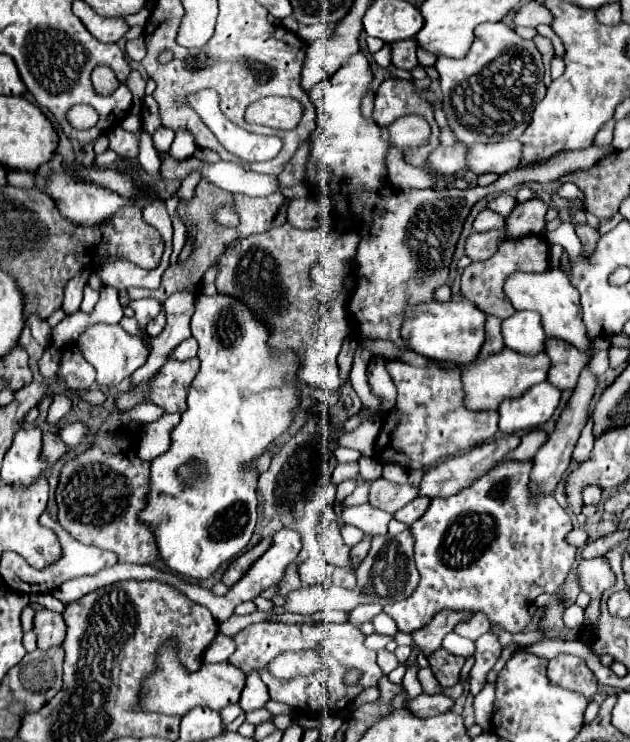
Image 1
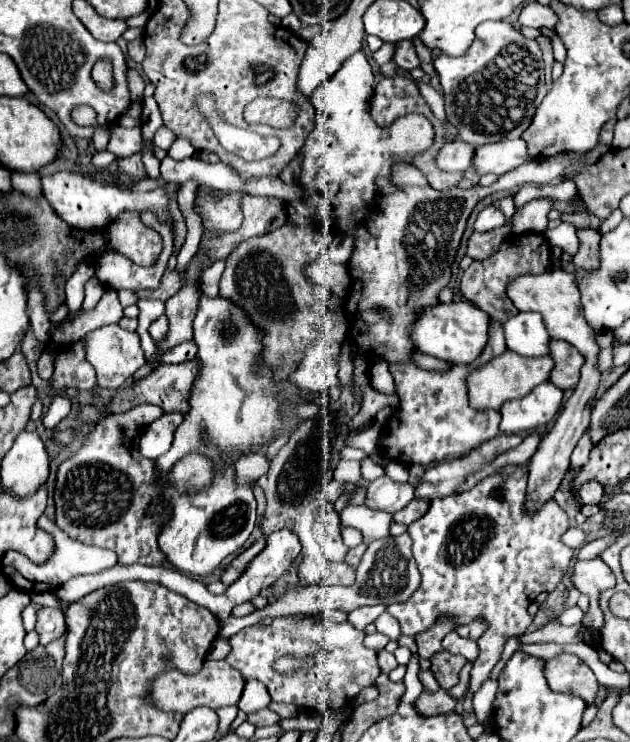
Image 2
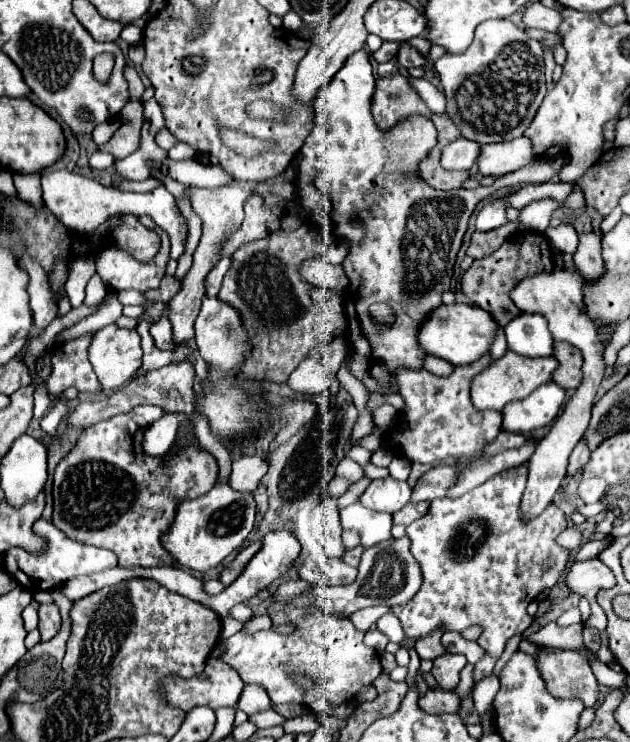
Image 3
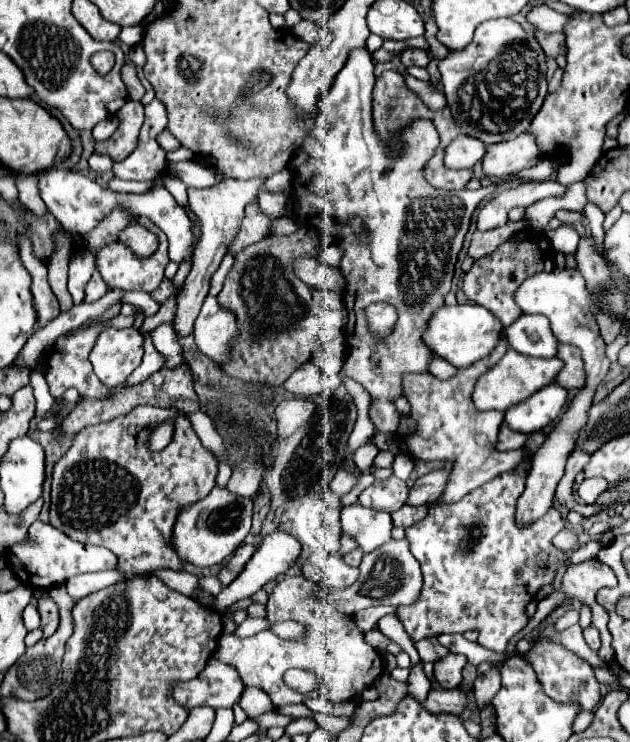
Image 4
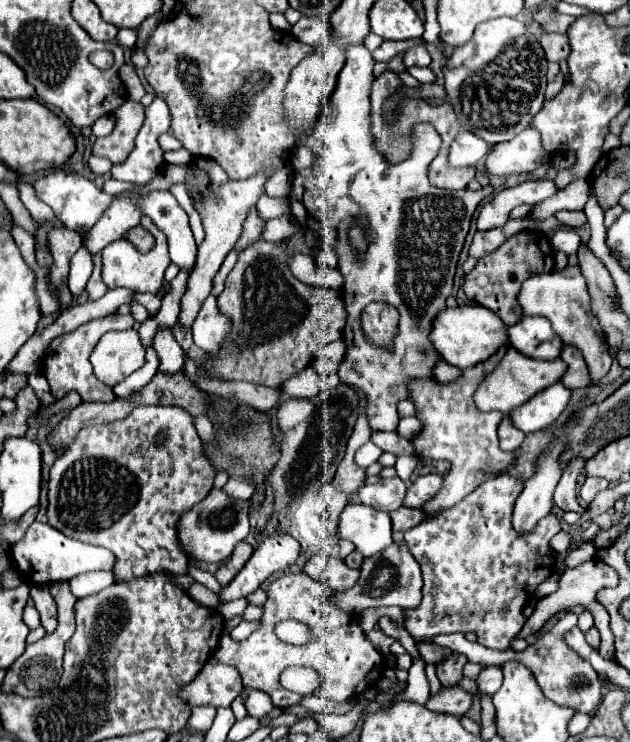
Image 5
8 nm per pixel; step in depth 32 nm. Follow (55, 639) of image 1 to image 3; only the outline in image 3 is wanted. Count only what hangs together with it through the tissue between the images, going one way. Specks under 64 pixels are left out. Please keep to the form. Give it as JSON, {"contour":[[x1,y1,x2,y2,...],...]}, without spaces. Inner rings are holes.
{"contour":[[40,604,38,614,40,614,38,630,42,632,42,640,50,640,50,638,58,632,58,628,60,628,60,624,62,624,58,606,56,606,56,604]]}

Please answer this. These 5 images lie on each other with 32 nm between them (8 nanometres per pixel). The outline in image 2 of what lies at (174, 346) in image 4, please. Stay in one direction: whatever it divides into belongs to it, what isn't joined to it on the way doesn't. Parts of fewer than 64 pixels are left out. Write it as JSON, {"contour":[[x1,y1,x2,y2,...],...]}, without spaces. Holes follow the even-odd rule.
{"contour":[[160,316,158,320,154,320,150,324,150,336,154,338,156,344,160,344,166,338,166,334,168,334,168,318,166,316]]}

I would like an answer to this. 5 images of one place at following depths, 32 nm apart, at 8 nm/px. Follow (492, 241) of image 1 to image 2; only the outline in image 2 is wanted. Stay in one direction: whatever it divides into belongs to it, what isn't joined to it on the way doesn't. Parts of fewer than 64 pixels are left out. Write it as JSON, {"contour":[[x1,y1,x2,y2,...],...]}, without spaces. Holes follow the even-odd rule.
{"contour":[[508,222,502,228,490,230,490,232,474,232,468,240,468,250,466,254,474,260,484,260,488,256,492,256,492,252,496,252,500,248,500,244,510,236,512,232,512,224]]}

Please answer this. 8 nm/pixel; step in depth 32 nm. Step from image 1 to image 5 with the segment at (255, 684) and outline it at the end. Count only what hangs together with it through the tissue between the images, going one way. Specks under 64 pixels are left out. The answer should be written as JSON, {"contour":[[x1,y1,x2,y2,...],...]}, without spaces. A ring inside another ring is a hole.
{"contour":[[248,690,248,698,246,698,246,710,250,716,254,718,262,718,264,714,268,714,274,708,272,700,268,694,260,690]]}

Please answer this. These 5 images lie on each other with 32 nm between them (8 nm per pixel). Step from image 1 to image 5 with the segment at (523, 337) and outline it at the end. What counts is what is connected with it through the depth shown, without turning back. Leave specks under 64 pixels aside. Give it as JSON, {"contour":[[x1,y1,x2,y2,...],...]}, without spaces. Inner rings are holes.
{"contour":[[524,316,520,324,508,328,510,346,524,356,538,360,554,360,560,356,564,342,542,316]]}

